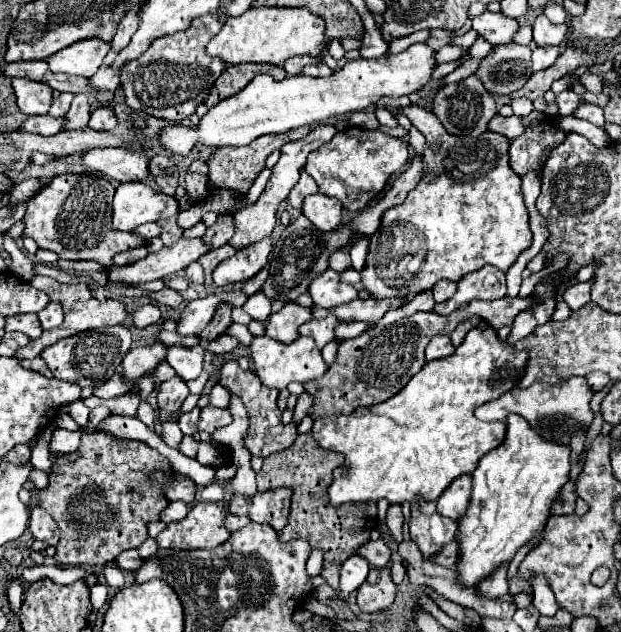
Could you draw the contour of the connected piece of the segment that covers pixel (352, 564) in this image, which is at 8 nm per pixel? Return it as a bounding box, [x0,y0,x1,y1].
[337,555,369,601]

